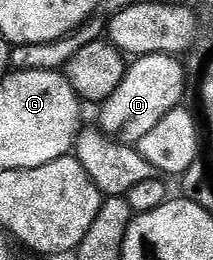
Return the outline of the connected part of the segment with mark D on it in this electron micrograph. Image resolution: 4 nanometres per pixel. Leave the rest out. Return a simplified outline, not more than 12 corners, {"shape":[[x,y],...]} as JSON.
{"shape":[[172,54],[133,59],[97,125],[137,144],[183,105]]}

